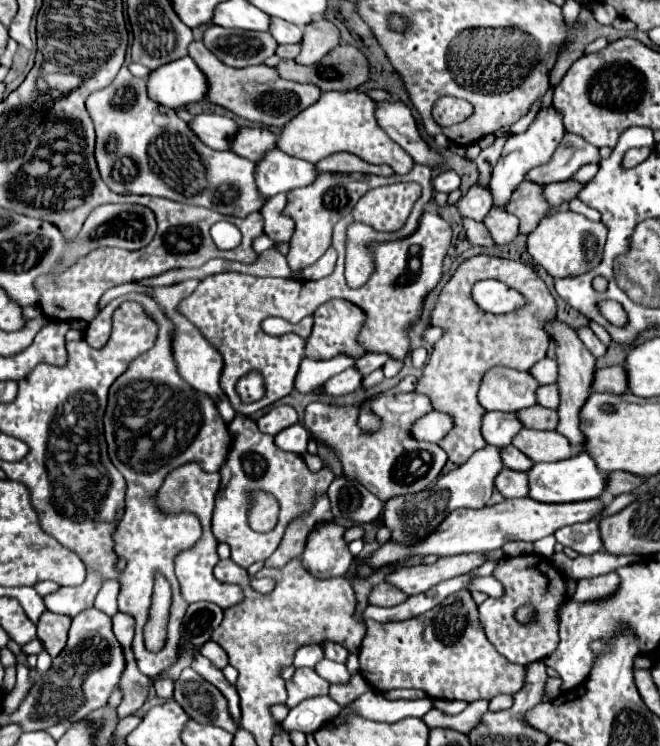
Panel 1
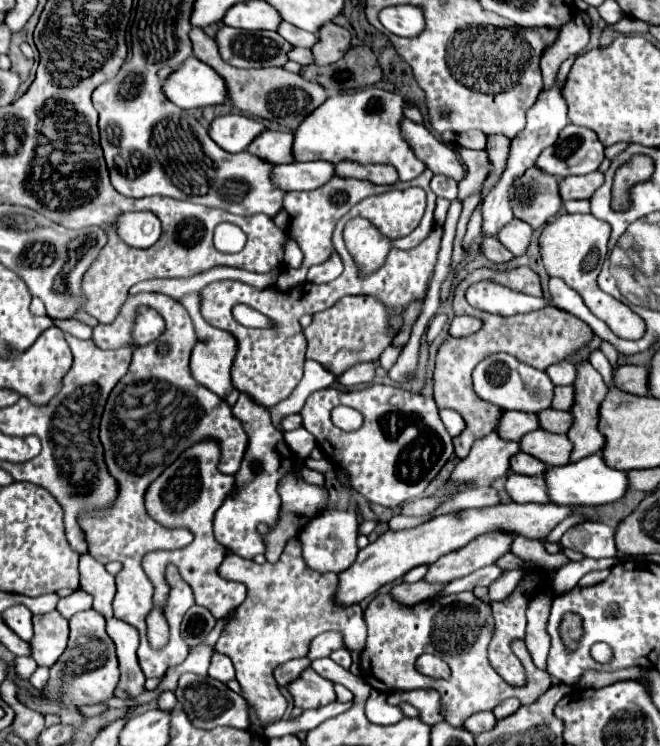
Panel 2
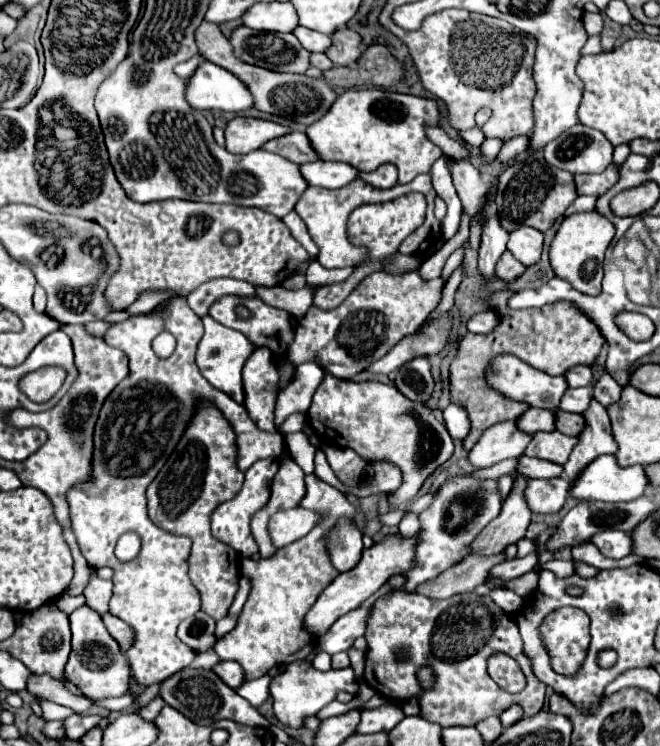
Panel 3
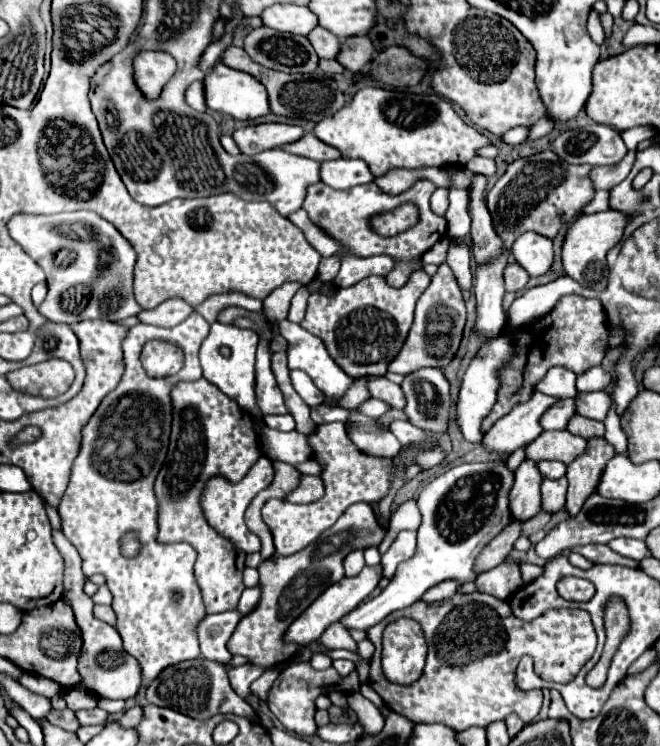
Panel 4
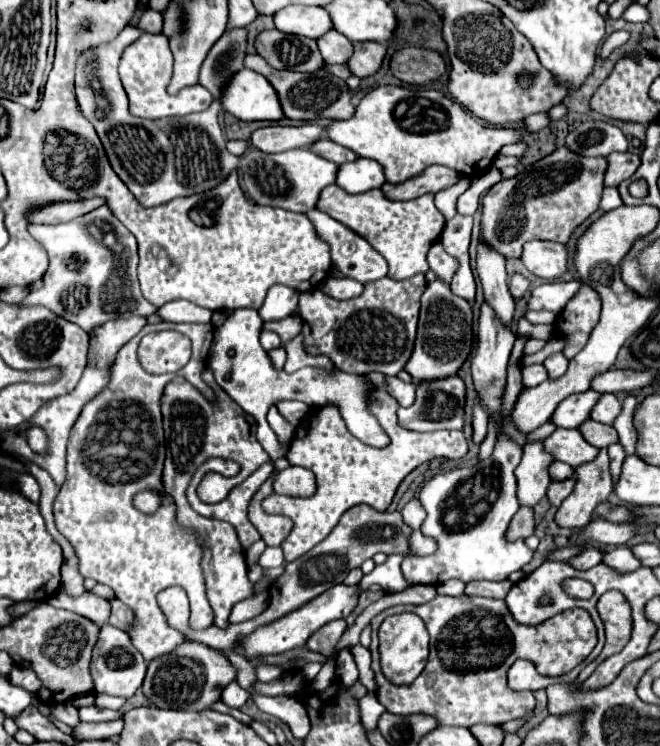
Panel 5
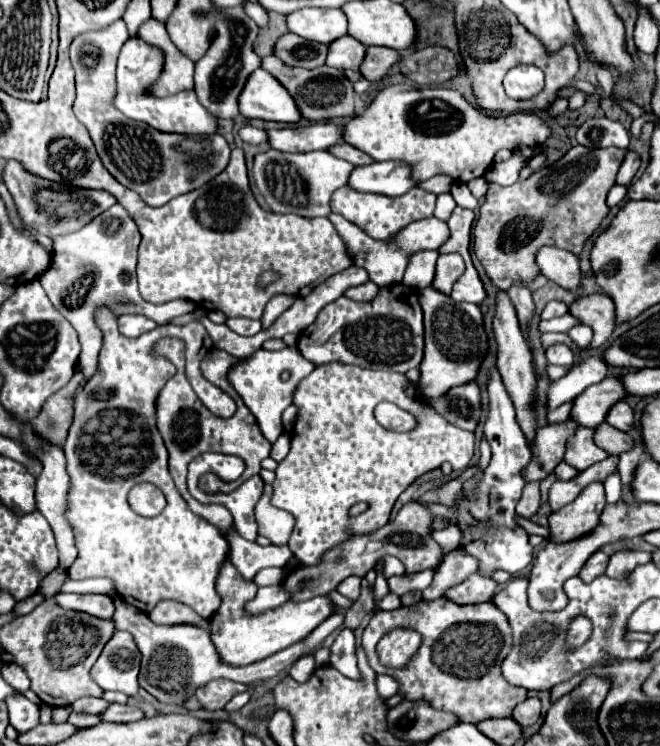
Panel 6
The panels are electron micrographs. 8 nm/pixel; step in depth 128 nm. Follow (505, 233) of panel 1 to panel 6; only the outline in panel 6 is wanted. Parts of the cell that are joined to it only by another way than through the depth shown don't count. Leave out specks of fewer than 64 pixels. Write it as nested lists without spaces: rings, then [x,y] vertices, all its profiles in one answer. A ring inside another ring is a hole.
[[[540,248],[536,254],[536,262],[540,266],[540,272],[560,284],[568,292],[576,292],[582,284],[582,274],[580,274],[580,260],[560,248]]]

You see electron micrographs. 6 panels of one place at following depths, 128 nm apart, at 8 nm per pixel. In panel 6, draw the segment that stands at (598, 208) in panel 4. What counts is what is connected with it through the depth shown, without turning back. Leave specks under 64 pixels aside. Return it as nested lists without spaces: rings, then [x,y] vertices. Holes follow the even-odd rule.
[[[614,186],[612,190],[610,190],[610,194],[608,194],[608,206],[610,208],[614,208],[614,206],[618,206],[622,200],[624,200],[624,196],[626,196],[626,186]]]

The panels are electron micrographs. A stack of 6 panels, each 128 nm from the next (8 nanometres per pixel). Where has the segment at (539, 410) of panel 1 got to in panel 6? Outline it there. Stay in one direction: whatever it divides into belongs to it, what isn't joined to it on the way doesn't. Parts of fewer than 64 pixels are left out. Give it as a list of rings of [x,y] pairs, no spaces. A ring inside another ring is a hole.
[[[604,422],[604,424],[600,424],[600,426],[596,428],[594,442],[596,442],[596,446],[600,446],[604,452],[616,454],[616,456],[620,456],[622,452],[632,450],[632,446],[634,446],[634,438],[632,438],[630,434],[620,432],[618,428],[612,428],[608,422]]]

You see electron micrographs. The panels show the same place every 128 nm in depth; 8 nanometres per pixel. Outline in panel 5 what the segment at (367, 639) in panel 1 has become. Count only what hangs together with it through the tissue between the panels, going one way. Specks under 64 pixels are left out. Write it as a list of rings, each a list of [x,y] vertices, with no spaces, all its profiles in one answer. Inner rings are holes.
[[[436,596],[420,606],[392,606],[372,618],[372,670],[378,682],[378,700],[392,714],[432,714],[442,726],[504,724],[534,710],[532,692],[514,692],[506,686],[506,670],[518,658],[532,658],[540,674],[560,676],[580,664],[596,646],[596,626],[584,608],[572,608],[540,626],[518,624],[504,600],[470,596]],[[414,612],[430,632],[430,658],[424,672],[408,686],[394,686],[380,668],[378,630],[386,616]]]

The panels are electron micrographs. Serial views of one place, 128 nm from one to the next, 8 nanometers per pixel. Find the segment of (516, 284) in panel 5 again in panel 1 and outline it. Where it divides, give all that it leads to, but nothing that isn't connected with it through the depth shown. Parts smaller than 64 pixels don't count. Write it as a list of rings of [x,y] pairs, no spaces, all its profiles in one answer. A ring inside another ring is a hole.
[[[466,218],[466,220],[464,220],[464,228],[466,228],[468,240],[470,240],[474,246],[484,246],[484,248],[494,246],[492,236],[490,236],[488,228],[486,228],[482,222],[474,222],[474,220]]]

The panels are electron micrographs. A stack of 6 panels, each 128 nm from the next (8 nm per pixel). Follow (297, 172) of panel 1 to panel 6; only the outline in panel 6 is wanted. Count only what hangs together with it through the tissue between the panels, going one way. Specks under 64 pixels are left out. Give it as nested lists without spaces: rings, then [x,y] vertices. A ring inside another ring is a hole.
[[[388,160],[388,162],[374,162],[370,166],[358,166],[348,186],[352,186],[358,192],[374,192],[384,196],[402,196],[418,182],[412,178],[412,166],[404,164],[402,160]]]

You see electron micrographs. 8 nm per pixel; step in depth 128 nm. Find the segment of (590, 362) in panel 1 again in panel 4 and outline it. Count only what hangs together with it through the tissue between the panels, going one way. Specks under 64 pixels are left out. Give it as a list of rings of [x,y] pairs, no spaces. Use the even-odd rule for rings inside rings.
[[[604,438],[588,440],[588,448],[582,456],[578,456],[566,472],[570,482],[566,494],[566,512],[568,516],[576,516],[584,500],[596,492],[596,484],[600,484],[600,472],[604,472],[604,464],[614,456],[614,448]]]

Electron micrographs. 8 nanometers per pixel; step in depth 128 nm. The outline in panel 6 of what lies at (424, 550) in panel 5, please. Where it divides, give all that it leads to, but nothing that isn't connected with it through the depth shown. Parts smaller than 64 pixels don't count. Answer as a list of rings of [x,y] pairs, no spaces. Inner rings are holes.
[[[446,526],[440,530],[432,532],[432,538],[442,546],[444,552],[450,552],[456,548],[456,544],[460,544],[460,528],[456,526]]]

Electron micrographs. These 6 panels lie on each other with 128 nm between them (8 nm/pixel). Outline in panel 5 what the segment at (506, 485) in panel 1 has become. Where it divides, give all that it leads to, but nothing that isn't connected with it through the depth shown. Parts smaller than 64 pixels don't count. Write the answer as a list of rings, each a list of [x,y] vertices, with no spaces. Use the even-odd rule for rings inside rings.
[[[568,478],[568,480],[562,480],[562,482],[552,482],[548,486],[550,504],[558,508],[564,502],[564,498],[574,490],[574,484],[576,484],[576,478]]]

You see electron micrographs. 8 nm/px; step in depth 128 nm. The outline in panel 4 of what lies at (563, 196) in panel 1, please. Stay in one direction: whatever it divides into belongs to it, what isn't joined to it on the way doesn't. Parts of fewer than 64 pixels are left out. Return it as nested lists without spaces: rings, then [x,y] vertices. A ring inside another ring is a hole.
[[[628,152],[618,164],[592,168],[592,182],[594,182],[596,190],[612,190],[616,184],[620,184],[630,174],[634,156],[636,156],[636,152]]]

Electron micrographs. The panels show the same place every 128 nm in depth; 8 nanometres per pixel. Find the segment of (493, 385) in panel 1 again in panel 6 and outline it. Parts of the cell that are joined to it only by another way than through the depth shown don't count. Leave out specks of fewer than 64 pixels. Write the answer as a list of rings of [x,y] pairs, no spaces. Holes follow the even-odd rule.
[[[552,344],[546,350],[546,358],[550,364],[572,364],[574,354],[566,344]]]

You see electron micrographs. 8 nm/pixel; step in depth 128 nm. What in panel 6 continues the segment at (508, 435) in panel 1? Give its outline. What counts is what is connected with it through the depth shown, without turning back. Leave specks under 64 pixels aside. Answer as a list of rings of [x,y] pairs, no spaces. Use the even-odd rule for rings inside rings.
[[[620,376],[604,378],[600,384],[586,388],[576,398],[570,418],[580,422],[582,426],[598,428],[606,420],[606,414],[612,408],[612,404],[624,400],[626,396],[630,394],[624,392],[624,386],[620,384]]]

